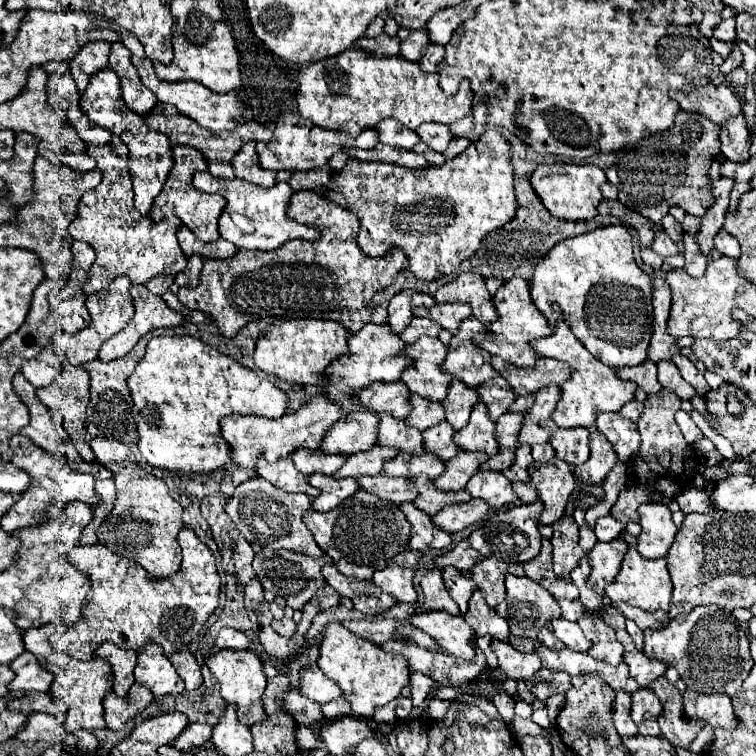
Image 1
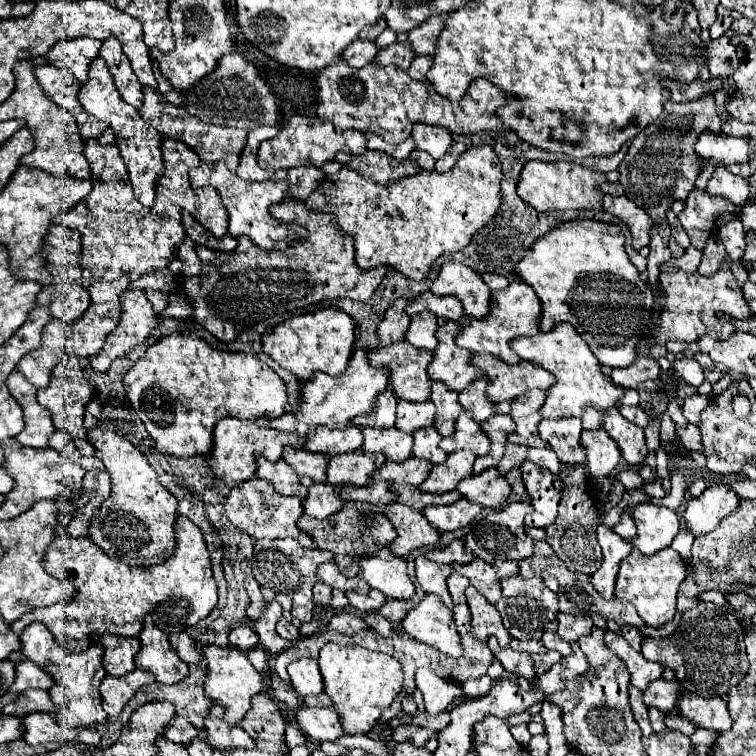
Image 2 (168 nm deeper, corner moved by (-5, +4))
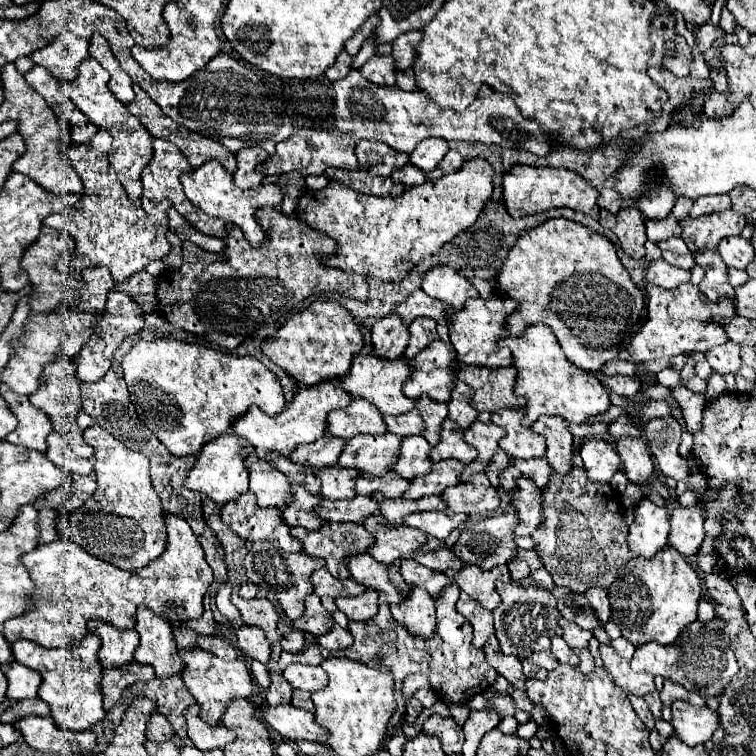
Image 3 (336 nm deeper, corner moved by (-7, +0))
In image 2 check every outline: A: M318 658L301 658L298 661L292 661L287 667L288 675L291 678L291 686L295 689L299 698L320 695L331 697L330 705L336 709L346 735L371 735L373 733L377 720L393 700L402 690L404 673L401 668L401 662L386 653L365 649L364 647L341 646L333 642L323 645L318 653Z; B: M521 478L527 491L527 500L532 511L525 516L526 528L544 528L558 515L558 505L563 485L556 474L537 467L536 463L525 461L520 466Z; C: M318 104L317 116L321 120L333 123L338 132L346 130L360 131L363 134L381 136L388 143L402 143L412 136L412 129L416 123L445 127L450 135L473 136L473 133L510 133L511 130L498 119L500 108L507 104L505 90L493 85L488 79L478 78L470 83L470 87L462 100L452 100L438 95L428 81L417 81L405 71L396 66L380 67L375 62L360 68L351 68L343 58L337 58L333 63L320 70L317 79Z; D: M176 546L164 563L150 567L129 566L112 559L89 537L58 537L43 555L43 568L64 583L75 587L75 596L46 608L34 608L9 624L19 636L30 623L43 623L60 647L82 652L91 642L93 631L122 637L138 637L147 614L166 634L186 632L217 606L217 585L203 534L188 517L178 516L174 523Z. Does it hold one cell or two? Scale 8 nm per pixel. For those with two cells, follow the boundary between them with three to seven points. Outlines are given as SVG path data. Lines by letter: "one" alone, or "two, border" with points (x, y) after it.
A: two, border (316, 659), (318, 671), (322, 677), (324, 694)
B: one
C: one
D: one

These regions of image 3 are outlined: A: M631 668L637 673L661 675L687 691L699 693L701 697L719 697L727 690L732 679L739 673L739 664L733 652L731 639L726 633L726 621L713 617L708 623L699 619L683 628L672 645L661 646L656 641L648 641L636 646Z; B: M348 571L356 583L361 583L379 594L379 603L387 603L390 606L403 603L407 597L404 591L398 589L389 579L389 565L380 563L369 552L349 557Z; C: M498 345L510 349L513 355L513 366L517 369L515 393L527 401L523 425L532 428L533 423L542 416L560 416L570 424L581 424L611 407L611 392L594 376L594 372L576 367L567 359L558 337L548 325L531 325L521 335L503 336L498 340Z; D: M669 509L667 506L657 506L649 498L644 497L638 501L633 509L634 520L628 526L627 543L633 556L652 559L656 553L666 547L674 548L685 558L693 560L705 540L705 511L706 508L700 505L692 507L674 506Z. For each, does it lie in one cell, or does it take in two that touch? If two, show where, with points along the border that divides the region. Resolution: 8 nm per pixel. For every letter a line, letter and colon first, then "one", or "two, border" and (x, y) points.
A: one
B: one
C: one
D: two, border (669, 509), (669, 528), (668, 546)

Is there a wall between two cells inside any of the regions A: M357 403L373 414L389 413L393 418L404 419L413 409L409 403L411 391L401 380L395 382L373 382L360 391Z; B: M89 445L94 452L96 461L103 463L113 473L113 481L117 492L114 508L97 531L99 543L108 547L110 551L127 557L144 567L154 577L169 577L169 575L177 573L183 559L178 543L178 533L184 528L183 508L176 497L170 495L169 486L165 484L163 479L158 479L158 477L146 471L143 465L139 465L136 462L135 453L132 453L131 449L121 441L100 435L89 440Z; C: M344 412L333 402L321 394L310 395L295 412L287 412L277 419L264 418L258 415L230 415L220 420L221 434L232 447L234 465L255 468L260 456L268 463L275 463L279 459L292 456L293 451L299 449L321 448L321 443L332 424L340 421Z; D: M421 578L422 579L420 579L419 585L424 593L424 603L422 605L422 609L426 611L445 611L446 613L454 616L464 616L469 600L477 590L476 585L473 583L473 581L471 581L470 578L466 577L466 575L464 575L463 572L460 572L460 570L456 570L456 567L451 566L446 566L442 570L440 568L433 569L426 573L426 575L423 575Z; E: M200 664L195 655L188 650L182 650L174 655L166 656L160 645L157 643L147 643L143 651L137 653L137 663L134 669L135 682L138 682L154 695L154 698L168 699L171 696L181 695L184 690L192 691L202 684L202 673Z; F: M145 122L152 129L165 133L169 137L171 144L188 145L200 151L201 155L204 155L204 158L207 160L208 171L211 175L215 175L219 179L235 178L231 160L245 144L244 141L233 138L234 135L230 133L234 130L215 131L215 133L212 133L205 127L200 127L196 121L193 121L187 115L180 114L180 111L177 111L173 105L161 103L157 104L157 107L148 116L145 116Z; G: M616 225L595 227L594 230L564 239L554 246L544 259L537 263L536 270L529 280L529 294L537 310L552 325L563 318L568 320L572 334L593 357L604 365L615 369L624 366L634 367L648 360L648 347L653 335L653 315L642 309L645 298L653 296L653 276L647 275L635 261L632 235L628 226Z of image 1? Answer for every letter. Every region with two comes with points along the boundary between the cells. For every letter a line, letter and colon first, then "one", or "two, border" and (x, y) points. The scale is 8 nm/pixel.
A: one
B: one
C: one
D: two, border (441, 570), (442, 582), (461, 614)
E: two, border (168, 656), (167, 659), (175, 668), (185, 689)
F: one
G: one

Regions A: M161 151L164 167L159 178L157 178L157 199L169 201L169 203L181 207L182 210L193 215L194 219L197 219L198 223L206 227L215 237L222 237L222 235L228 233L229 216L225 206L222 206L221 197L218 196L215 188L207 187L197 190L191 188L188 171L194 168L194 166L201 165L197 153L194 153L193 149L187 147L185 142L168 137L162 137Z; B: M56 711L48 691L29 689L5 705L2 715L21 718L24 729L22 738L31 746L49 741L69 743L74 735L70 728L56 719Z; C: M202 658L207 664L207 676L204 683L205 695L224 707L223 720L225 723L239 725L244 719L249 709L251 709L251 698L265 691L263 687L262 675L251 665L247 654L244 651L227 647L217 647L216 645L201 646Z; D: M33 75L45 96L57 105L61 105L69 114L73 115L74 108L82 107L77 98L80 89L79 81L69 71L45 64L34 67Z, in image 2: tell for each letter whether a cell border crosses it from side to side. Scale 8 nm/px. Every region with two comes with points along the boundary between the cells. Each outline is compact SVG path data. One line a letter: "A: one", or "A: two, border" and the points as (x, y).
A: one
B: two, border (55, 714), (53, 712), (36, 711), (25, 714), (21, 718)
C: one
D: one

